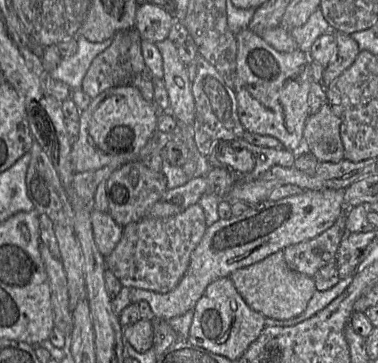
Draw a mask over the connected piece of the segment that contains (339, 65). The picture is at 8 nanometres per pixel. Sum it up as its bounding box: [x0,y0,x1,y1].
[322,31,360,87]

